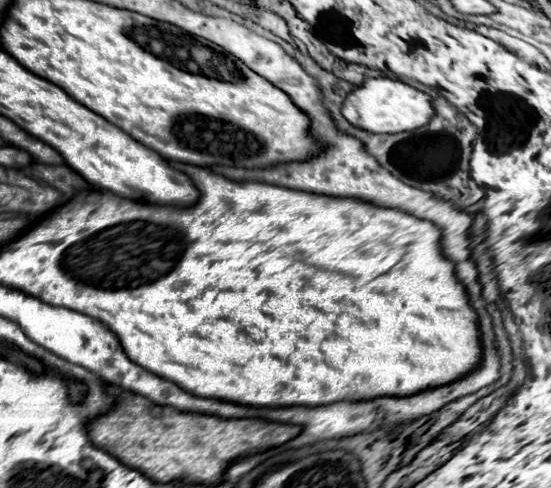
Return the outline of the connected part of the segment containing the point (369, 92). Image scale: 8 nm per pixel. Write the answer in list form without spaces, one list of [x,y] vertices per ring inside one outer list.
[[[374,77],[374,79],[368,79],[364,85],[356,87],[346,97],[342,105],[342,115],[352,125],[372,133],[402,133],[402,131],[414,131],[418,127],[428,125],[430,119],[436,115],[436,111],[432,107],[432,97],[428,93],[422,93],[416,87],[410,87],[398,79]]]

